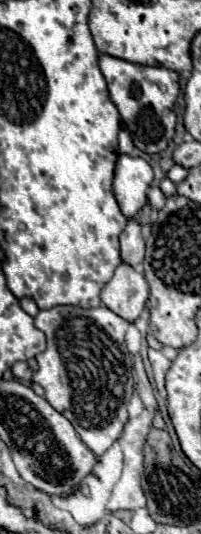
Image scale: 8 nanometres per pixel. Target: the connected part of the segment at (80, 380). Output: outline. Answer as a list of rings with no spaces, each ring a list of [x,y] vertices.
[[[54,306],[40,310],[34,324],[46,334],[48,348],[36,356],[38,372],[32,380],[46,390],[46,400],[72,422],[84,444],[96,456],[104,454],[128,422],[126,406],[134,384],[130,352],[124,342],[128,322],[106,306]]]

